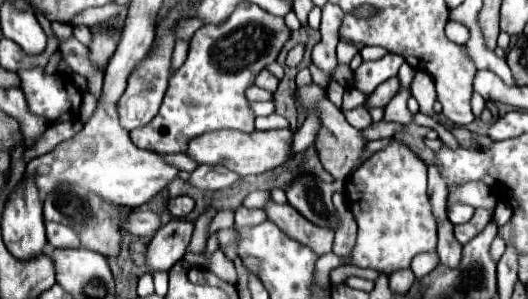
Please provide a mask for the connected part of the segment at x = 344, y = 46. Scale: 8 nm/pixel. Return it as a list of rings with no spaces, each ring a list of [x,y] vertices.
[[[342,41],[342,43],[338,43],[336,53],[338,53],[338,61],[340,61],[340,63],[350,61],[350,59],[352,59],[352,55],[356,53],[356,45],[352,45],[350,41]]]

